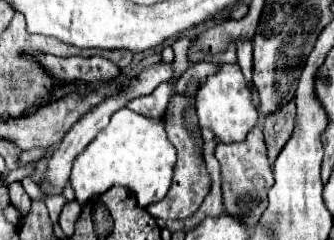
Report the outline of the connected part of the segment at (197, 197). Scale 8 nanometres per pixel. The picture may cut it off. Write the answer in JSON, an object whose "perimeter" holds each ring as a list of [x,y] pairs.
{"perimeter":[[[173,95],[169,99],[169,105],[167,105],[165,115],[163,115],[167,137],[173,143],[173,147],[177,149],[177,163],[175,163],[175,169],[173,169],[173,183],[171,183],[171,187],[167,191],[167,197],[163,201],[147,207],[147,211],[153,217],[161,217],[161,219],[185,219],[185,217],[191,217],[199,209],[199,205],[203,203],[205,195],[211,189],[211,175],[207,171],[207,163],[201,157],[199,137],[195,137],[193,131],[187,129],[187,125],[185,125],[185,111],[187,111],[189,105],[191,105],[191,97]]]}

